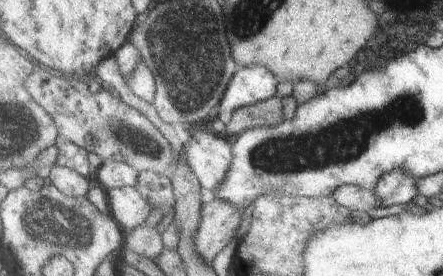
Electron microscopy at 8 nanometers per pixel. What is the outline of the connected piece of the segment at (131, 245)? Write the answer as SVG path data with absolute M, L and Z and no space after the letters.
M145 222L137 230L129 230L127 240L125 240L125 248L123 248L123 256L129 252L139 252L151 260L157 260L165 252L163 238L161 238L161 232L157 230L157 226L151 228Z

